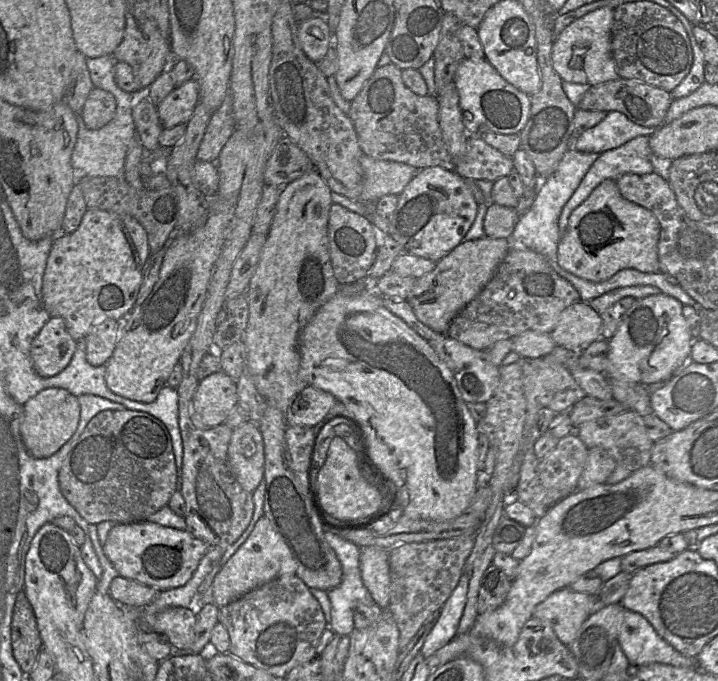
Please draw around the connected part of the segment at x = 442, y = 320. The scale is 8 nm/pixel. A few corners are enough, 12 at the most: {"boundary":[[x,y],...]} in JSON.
{"boundary":[[511,238],[463,241],[418,278],[417,319],[447,334]]}

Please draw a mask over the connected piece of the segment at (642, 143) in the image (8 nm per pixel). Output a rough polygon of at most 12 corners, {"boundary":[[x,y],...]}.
{"boundary":[[649,137],[599,154],[562,209],[560,239],[573,210],[600,183],[653,172]]}

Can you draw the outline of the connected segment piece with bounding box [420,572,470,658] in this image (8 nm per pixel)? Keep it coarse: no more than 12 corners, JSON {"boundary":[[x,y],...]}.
{"boundary":[[463,572],[427,635],[427,658],[456,635],[470,575]]}

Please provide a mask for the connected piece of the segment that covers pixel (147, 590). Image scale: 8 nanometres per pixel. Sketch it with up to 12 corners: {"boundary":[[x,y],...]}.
{"boundary":[[116,576],[109,594],[121,606],[143,607],[161,590]]}

